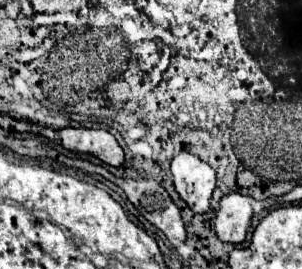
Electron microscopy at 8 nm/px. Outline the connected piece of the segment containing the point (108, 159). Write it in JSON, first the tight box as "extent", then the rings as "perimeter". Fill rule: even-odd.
{"extent":[61,127,123,167],"perimeter":[[[65,127],[61,129],[61,145],[67,147],[69,151],[95,155],[103,163],[113,165],[113,167],[119,167],[123,163],[121,147],[117,139],[109,131],[103,131],[103,129]]]}

